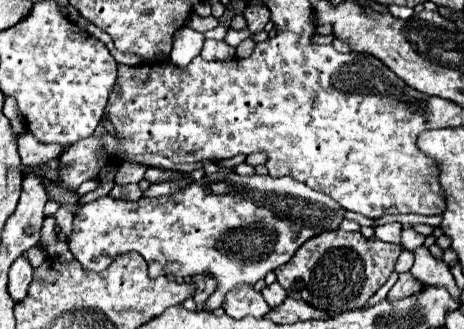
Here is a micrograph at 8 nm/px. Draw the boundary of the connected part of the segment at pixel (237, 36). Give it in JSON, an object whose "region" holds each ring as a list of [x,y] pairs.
{"region":[[[229,28],[229,32],[227,32],[227,36],[225,36],[225,42],[229,44],[229,46],[239,46],[243,40],[247,40],[247,38],[251,38],[251,32],[245,28],[245,30],[233,30],[233,28]]]}

